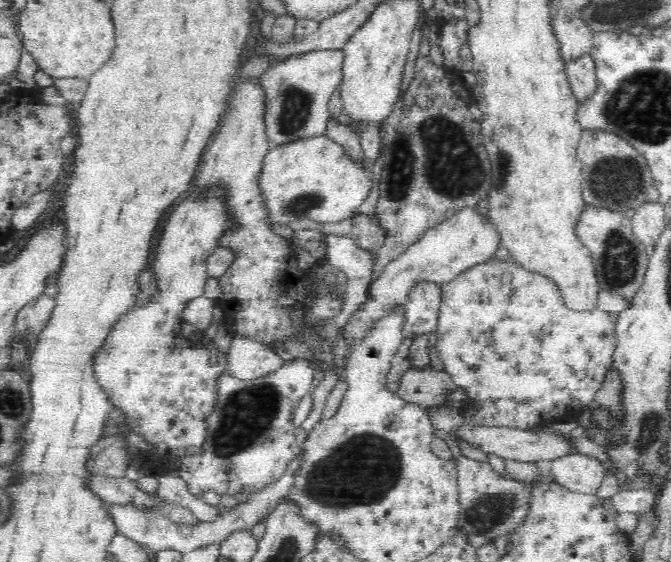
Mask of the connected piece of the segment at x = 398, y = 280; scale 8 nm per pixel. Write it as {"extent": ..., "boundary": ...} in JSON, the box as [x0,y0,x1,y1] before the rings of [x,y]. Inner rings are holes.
{"extent":[340,208,500,346],"boundary":[[[464,208],[445,220],[442,224],[428,229],[414,244],[400,253],[392,262],[384,265],[376,280],[370,281],[367,296],[347,318],[340,334],[346,338],[348,346],[364,340],[376,322],[386,316],[392,316],[396,308],[405,305],[410,296],[410,290],[420,282],[431,282],[439,286],[457,278],[472,265],[480,264],[494,258],[500,246],[495,226],[486,215],[480,215],[478,210]]]}

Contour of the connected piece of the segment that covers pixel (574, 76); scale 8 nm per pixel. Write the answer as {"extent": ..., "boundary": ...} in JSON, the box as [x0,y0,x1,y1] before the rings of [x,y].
{"extent":[565,55,596,103],"boundary":[[[589,55],[574,63],[566,63],[565,72],[570,90],[578,103],[590,99],[590,96],[596,92],[596,69]]]}

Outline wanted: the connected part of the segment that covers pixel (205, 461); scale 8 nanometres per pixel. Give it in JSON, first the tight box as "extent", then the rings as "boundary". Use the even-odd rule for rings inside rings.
{"extent":[175,358,320,498],"boundary":[[[294,358],[294,359],[285,359],[284,364],[277,368],[274,372],[269,372],[266,376],[260,377],[256,380],[238,380],[233,376],[229,375],[227,369],[220,376],[218,380],[218,400],[216,402],[215,410],[212,410],[212,414],[208,416],[208,428],[206,428],[206,438],[204,440],[204,454],[202,456],[182,456],[175,464],[180,465],[180,472],[178,472],[178,477],[182,478],[182,481],[186,483],[186,489],[192,497],[201,498],[202,494],[206,492],[214,492],[218,496],[223,494],[228,494],[228,496],[234,496],[235,494],[240,494],[240,492],[250,492],[258,493],[262,488],[265,488],[267,485],[273,484],[274,482],[279,482],[280,478],[284,477],[287,474],[287,466],[300,454],[301,448],[296,441],[294,435],[294,425],[293,425],[293,412],[298,406],[299,400],[305,398],[306,394],[310,389],[310,385],[314,379],[314,374],[320,370],[320,366],[316,365],[313,361],[310,361],[306,358]]]}

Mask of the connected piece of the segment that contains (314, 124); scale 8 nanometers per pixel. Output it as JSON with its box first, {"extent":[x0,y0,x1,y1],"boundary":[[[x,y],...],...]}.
{"extent":[257,49,342,148],"boundary":[[[339,49],[309,52],[275,63],[257,78],[257,86],[263,92],[262,120],[270,148],[325,134],[330,114],[328,101],[340,86],[341,76],[342,52]]]}

